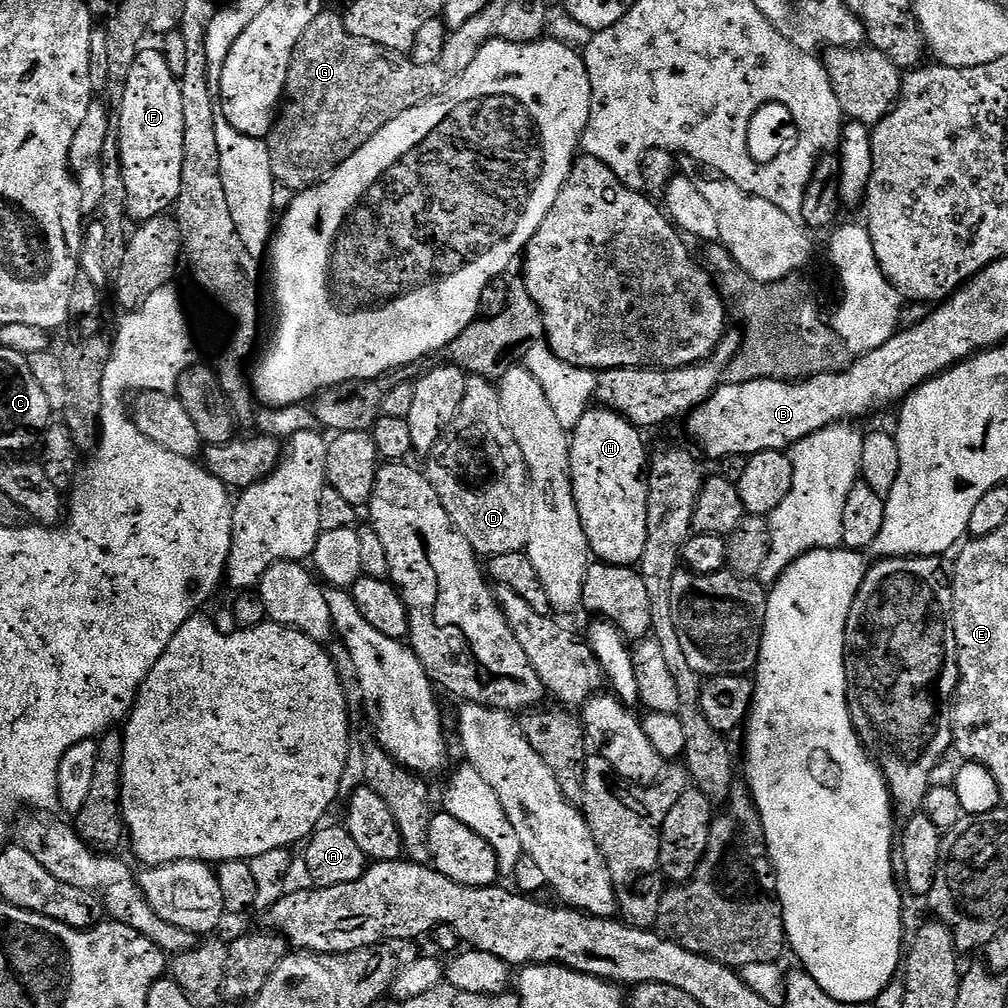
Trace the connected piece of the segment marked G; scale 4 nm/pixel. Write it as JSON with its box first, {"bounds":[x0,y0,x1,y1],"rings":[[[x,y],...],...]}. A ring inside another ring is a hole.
{"bounds":[266,8,495,192],"rings":[[[328,8],[323,9],[303,31],[294,48],[290,69],[287,70],[282,107],[276,123],[272,125],[271,134],[266,138],[270,150],[271,174],[276,182],[293,192],[311,188],[350,154],[356,153],[388,120],[444,93],[474,62],[478,50],[493,37],[495,23],[491,17],[486,17],[481,14],[457,25],[447,38],[435,64],[413,64],[410,60],[412,58],[405,53],[378,46],[366,39],[354,38],[346,30],[343,17],[338,12],[336,14]]]}

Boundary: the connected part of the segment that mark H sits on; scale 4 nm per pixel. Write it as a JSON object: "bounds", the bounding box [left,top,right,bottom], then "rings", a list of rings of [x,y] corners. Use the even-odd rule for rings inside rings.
{"bounds":[570,406,650,568],"rings":[[[596,406],[589,410],[582,418],[582,422],[578,422],[578,426],[571,429],[570,443],[570,478],[572,479],[572,493],[574,494],[574,502],[578,506],[578,514],[582,518],[582,530],[586,530],[586,538],[588,539],[589,553],[597,561],[605,564],[617,564],[623,568],[639,565],[642,558],[642,550],[646,550],[646,506],[648,505],[648,482],[646,479],[646,465],[650,460],[650,452],[644,449],[644,440],[641,429],[635,428],[629,420],[624,416],[619,416],[617,412],[603,406]]]}

